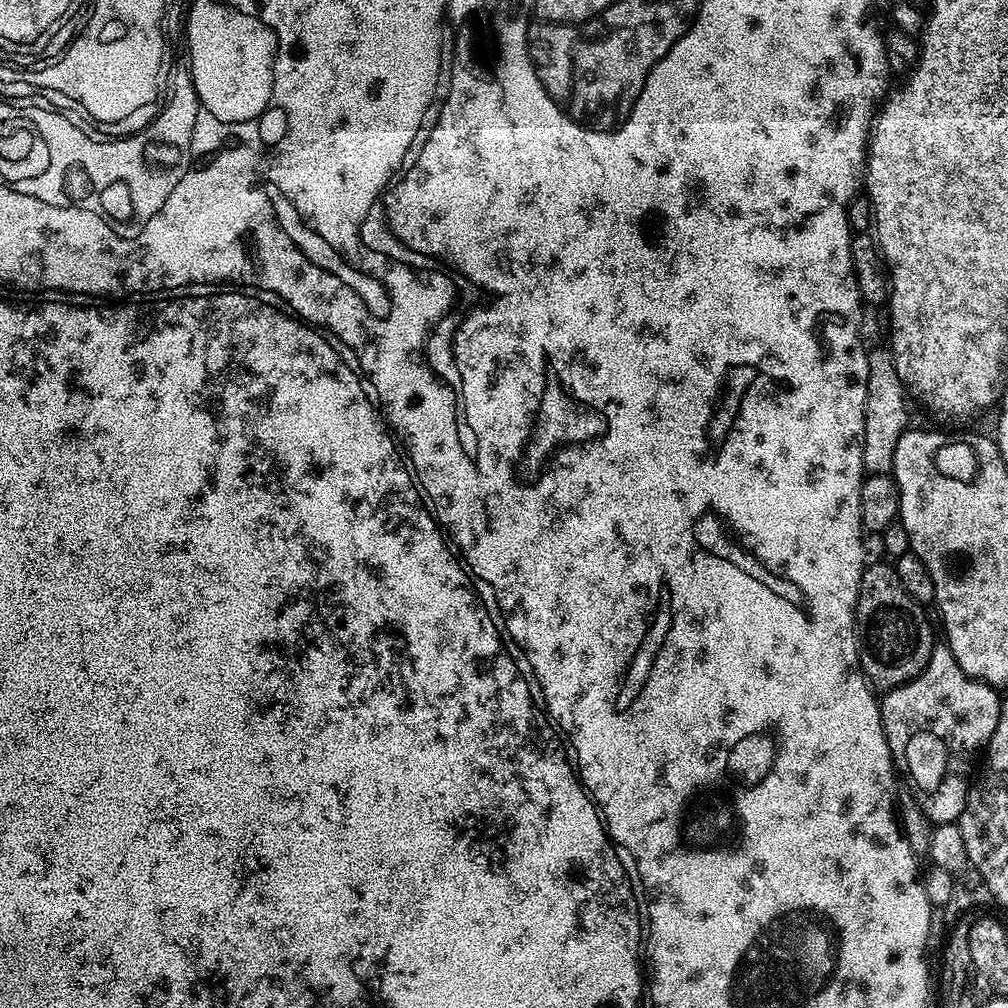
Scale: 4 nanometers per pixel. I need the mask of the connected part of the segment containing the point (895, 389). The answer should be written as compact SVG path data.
M876 346L868 352L868 381L866 382L866 402L864 403L864 470L873 476L891 473L894 450L898 438L909 427L908 408L904 405L906 393L904 384L898 378L896 363L891 351L884 346Z

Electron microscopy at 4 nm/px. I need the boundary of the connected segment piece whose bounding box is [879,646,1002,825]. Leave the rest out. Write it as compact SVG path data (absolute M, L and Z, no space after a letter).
M946 646L933 647L930 658L928 659L928 665L916 675L913 680L906 682L902 686L885 691L882 699L879 701L880 705L880 717L882 718L882 726L884 727L884 733L888 739L888 745L892 751L893 761L900 762L904 760L904 764L908 767L907 779L910 781L914 795L918 803L920 803L920 809L928 815L928 819L932 821L933 825L937 824L954 824L957 823L962 814L962 810L966 806L968 801L968 790L970 787L970 781L974 776L974 768L972 772L972 763L977 763L977 754L983 753L988 746L988 740L994 734L994 726L998 726L998 714L1000 713L1000 701L1002 699L1001 693L998 694L997 689L990 684L983 684L981 680L973 680L971 676L967 676L962 670L962 666L958 666L958 662L954 658L954 654Z

